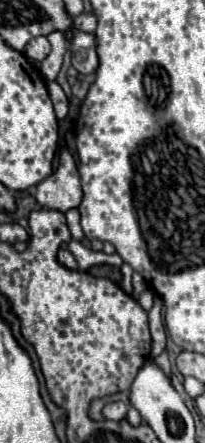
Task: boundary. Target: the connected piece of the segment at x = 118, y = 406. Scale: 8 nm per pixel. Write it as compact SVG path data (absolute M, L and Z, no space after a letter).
M113 401L113 403L107 403L107 405L103 407L103 417L105 417L105 419L111 419L111 421L121 421L121 419L125 419L127 409L129 409L127 403L123 403L123 401Z

